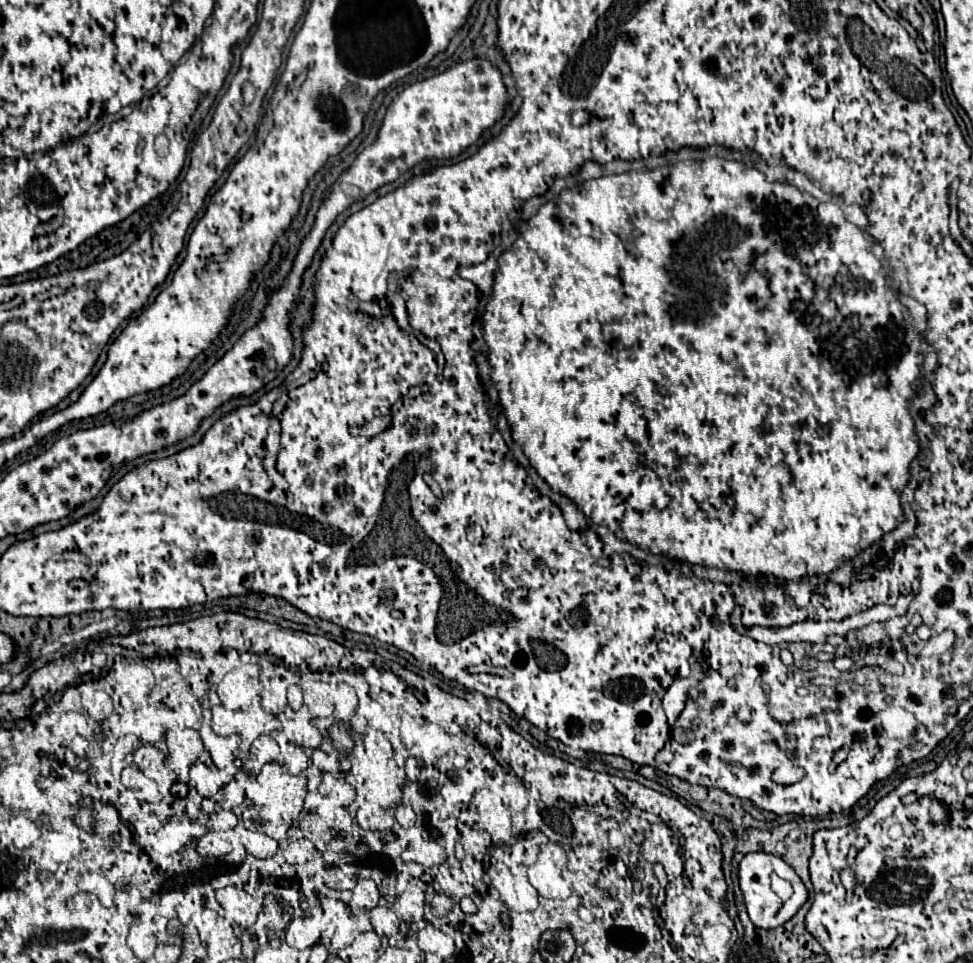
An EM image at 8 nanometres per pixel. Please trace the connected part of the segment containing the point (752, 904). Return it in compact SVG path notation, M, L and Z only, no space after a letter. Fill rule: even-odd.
M758 851L758 853L748 853L742 863L740 863L740 889L742 889L742 895L744 895L744 903L746 903L746 909L748 909L748 915L752 919L752 923L756 927L762 927L762 929L774 929L774 927L780 927L784 925L786 921L790 921L798 909L804 905L804 901L808 899L808 891L802 883L802 879L796 875L796 871L778 855L772 855L772 853L764 853L764 851ZM776 873L778 877L786 879L792 883L794 887L794 893L788 901L782 901L770 887L770 875Z

